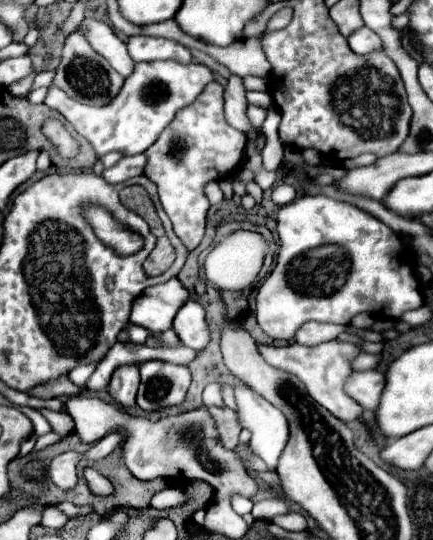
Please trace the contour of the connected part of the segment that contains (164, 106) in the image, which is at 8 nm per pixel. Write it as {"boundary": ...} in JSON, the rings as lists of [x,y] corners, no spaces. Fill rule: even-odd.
{"boundary":[[[138,62],[134,72],[124,80],[124,86],[116,98],[106,106],[88,106],[72,100],[64,90],[50,86],[44,104],[58,110],[78,134],[82,134],[98,158],[108,152],[120,152],[122,156],[142,154],[160,136],[162,128],[170,124],[174,114],[190,104],[204,88],[214,80],[210,68],[202,64],[178,64],[178,62]]]}

